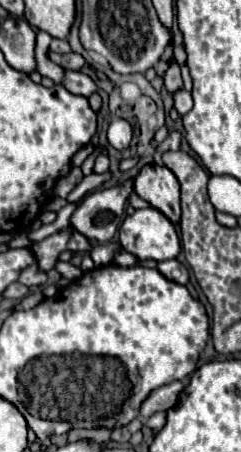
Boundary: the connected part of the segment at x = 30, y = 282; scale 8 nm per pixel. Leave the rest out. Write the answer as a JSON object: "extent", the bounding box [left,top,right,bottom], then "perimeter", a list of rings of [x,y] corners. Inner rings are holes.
{"extent":[21,268,47,286],"perimeter":[[[35,268],[25,270],[21,278],[23,278],[23,282],[25,282],[27,286],[43,286],[43,284],[47,282],[47,274],[45,274],[45,272],[37,272]]]}

